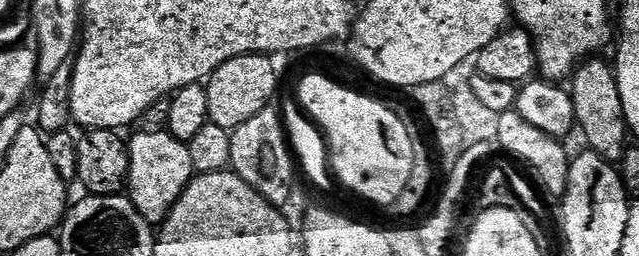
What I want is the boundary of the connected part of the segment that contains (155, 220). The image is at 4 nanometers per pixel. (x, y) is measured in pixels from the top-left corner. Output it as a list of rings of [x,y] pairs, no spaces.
[[[137,132],[133,139],[131,137],[128,139],[127,145],[129,147],[127,197],[150,224],[160,224],[165,221],[165,217],[169,215],[189,181],[195,177],[191,152],[186,143],[180,142],[174,134],[168,132],[159,134]]]

